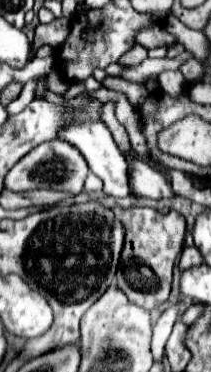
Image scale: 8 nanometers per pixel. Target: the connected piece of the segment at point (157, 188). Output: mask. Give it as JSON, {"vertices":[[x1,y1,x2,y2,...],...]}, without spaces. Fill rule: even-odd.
{"vertices":[[135,161,131,169,131,193,135,197,145,197,145,199,177,197,173,187,167,183,165,175,151,163,141,163,141,161]]}

